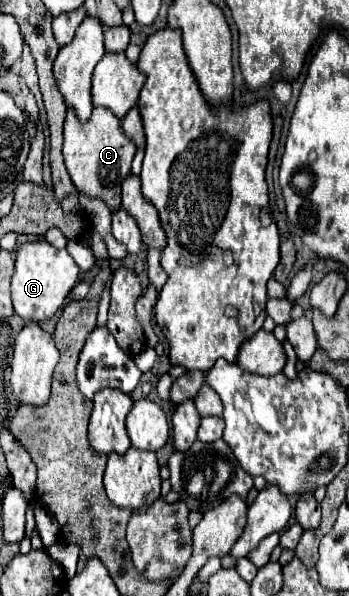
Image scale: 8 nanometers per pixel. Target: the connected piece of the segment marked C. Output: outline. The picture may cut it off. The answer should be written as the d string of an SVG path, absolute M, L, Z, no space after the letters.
M66 108L64 164L74 186L82 194L104 200L110 206L110 210L120 208L120 186L130 172L134 152L136 146L128 140L128 136L124 136L120 120L112 112L108 112L108 108L92 108L92 116L84 124L76 120L76 112L72 112L72 108Z

